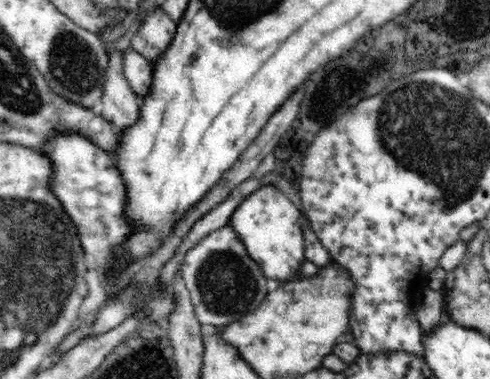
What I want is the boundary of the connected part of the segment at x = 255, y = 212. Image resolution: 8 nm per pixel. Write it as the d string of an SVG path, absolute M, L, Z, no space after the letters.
M272 182L248 195L233 211L228 225L235 230L249 256L261 267L265 278L289 283L301 279L298 270L302 262L307 261L300 217L299 209Z

